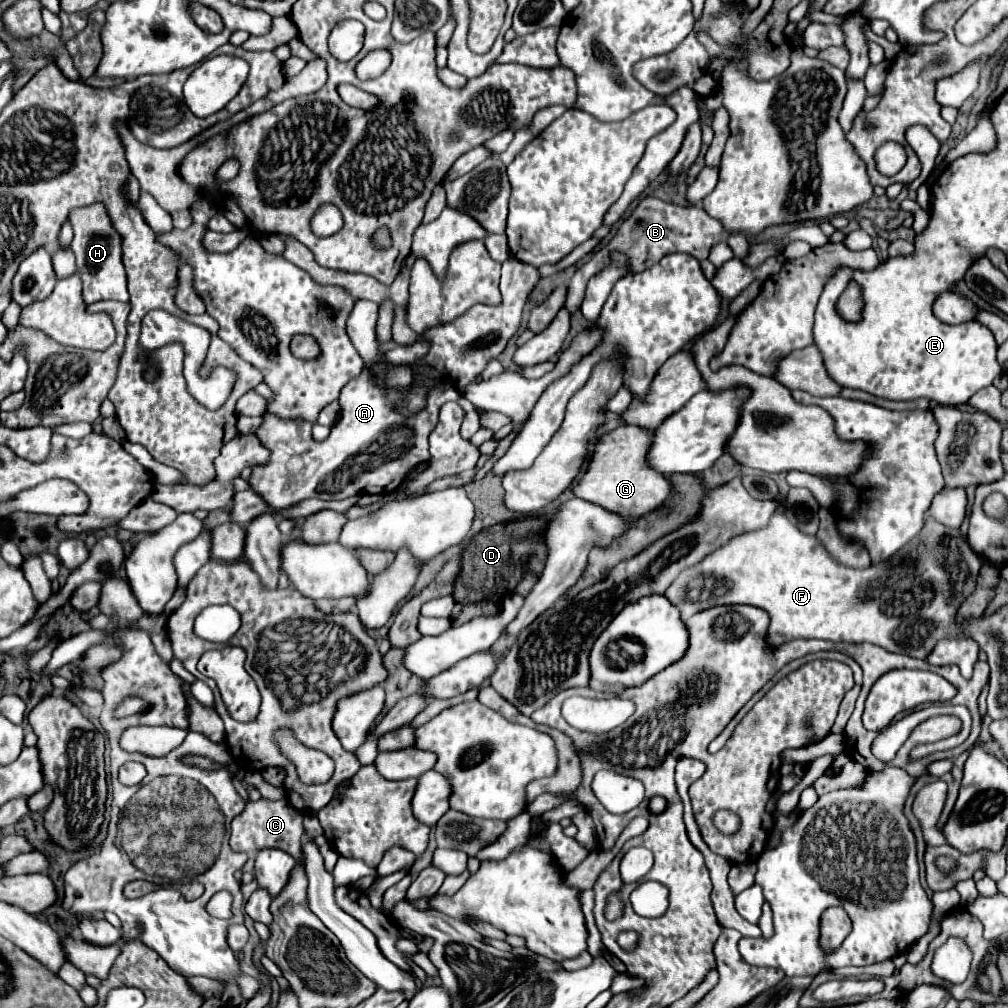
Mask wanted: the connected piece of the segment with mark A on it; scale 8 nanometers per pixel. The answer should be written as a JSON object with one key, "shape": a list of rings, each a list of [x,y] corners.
{"shape":[[[358,300],[348,316],[346,332],[358,354],[364,358],[366,368],[358,378],[350,380],[342,388],[340,420],[332,426],[332,432],[326,440],[314,440],[311,436],[310,422],[274,418],[274,414],[266,414],[262,426],[256,430],[256,436],[262,440],[266,448],[272,450],[272,456],[268,464],[252,468],[250,484],[252,490],[256,490],[272,508],[284,510],[304,498],[342,500],[352,494],[394,492],[418,464],[428,462],[428,436],[438,424],[440,406],[444,406],[446,402],[454,400],[462,404],[465,417],[460,434],[463,438],[472,438],[480,428],[480,418],[474,406],[464,406],[466,400],[450,382],[438,384],[430,392],[426,410],[418,412],[412,418],[404,418],[388,406],[384,394],[380,392],[380,384],[376,384],[374,378],[370,378],[370,368],[376,362],[386,362],[376,342],[376,318],[378,304],[368,300]]]}

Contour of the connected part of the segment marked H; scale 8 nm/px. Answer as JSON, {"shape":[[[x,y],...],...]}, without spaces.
{"shape":[[[94,202],[90,206],[72,210],[70,222],[74,228],[74,240],[70,248],[76,254],[76,268],[84,282],[84,302],[86,304],[98,300],[128,302],[126,270],[122,266],[122,236],[118,234],[118,230],[114,230],[106,206],[102,206],[102,202]]]}

